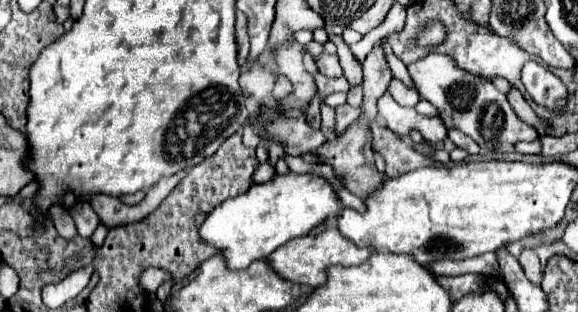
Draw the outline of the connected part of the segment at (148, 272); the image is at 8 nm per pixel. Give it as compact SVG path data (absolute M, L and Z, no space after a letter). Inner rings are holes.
M151 267L151 269L145 269L145 271L143 271L141 283L143 283L143 289L147 289L147 293L155 293L155 291L159 289L159 285L165 283L167 279L173 283L171 273L167 273L165 269L153 269L153 267Z

